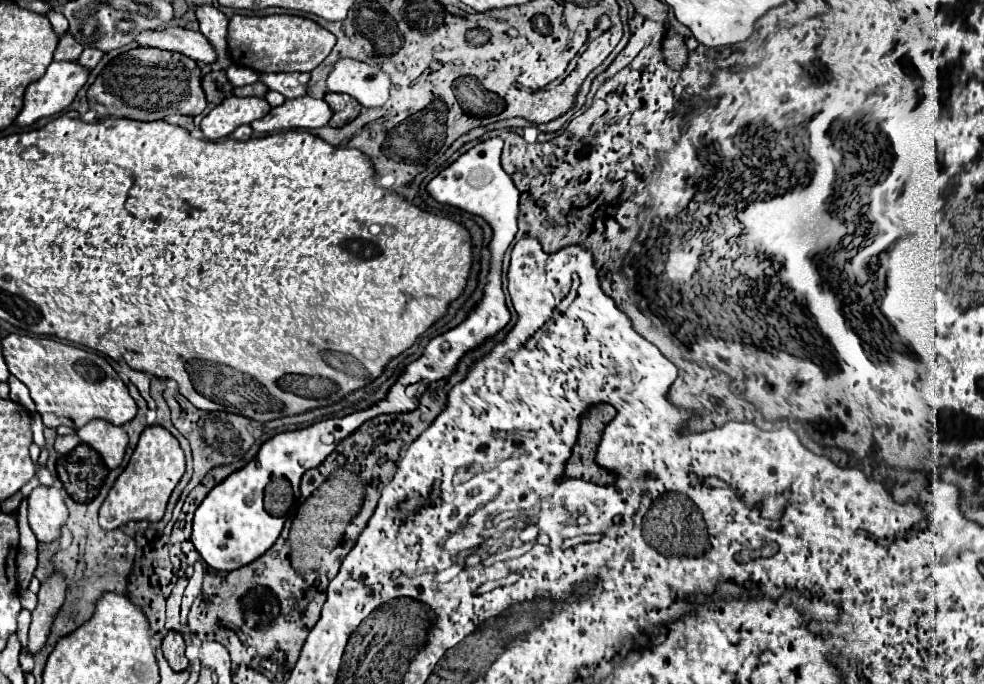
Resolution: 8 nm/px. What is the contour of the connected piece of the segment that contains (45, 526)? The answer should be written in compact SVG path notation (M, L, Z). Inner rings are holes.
M38 486L28 496L28 522L40 542L52 542L60 536L60 526L68 518L60 490Z

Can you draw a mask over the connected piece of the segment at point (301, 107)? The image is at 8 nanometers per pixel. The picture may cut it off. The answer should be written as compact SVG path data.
M310 96L286 100L282 106L272 108L264 118L252 122L250 126L264 134L264 132L278 132L278 130L292 130L292 128L322 128L330 120L330 106L324 100L316 100Z

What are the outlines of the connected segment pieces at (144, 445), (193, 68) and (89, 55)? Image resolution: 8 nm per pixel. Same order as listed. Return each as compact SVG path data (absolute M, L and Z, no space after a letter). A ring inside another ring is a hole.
M160 424L146 426L140 434L140 442L134 448L134 454L124 468L124 472L116 478L110 488L102 508L100 508L100 528L114 530L130 520L148 520L158 522L164 516L166 502L176 488L178 480L184 474L184 452L178 440Z
M132 48L116 58L112 58L106 68L98 74L96 82L88 88L88 104L98 112L98 118L114 116L114 118L134 118L134 120L162 120L170 114L188 114L198 116L206 108L206 96L202 90L202 72L196 60L188 56L180 56L178 52L158 50L158 48Z
M84 48L84 52L80 54L78 62L80 62L82 66L86 66L86 68L94 68L94 66L100 62L102 56L104 56L104 54L102 54L100 50L96 50L96 48Z

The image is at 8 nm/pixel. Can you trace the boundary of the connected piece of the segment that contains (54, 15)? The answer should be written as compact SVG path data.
M52 10L50 14L46 14L46 18L52 22L52 28L54 28L58 34L64 34L64 32L68 30L68 20L66 20L66 16L64 16L62 12Z

